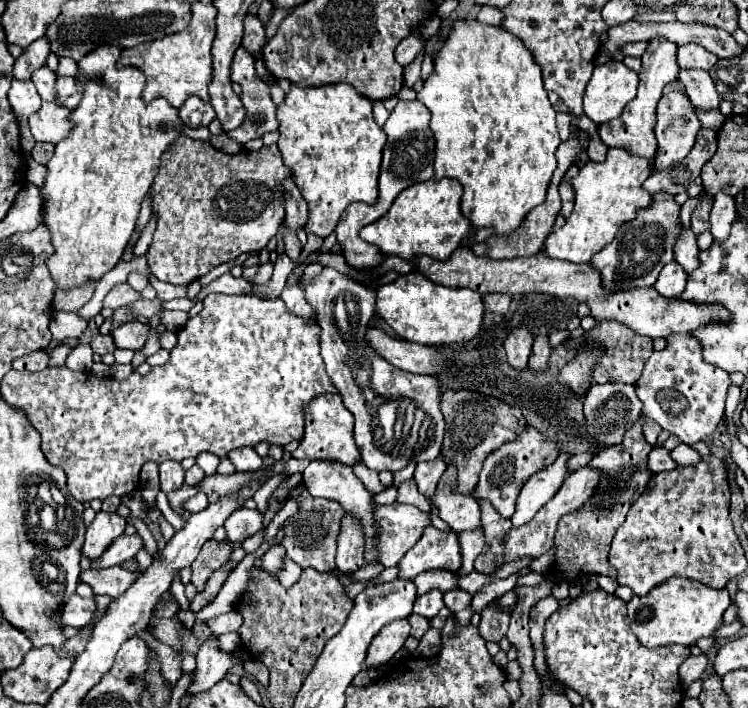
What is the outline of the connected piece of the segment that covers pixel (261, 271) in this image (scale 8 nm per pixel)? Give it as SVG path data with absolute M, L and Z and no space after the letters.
M272 261L260 265L258 267L258 273L252 277L252 285L264 285L264 283L268 283L270 277L272 277L272 267L274 267Z

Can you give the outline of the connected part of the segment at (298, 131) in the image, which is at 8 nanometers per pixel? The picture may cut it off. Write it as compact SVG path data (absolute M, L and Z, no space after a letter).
M290 85L288 95L278 105L278 123L280 139L278 147L284 163L294 173L294 183L308 201L310 217L306 231L312 231L320 237L332 233L338 225L340 215L354 201L374 203L378 197L378 171L382 161L382 147L386 145L386 133L376 125L372 117L372 103L366 97L360 97L350 85L322 85L322 87L298 87Z

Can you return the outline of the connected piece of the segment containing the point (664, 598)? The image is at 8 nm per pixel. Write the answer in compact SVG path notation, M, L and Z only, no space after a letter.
M672 577L664 585L658 585L648 595L634 595L628 603L628 619L638 641L646 647L660 645L686 645L692 647L700 637L714 635L722 625L722 615L730 607L732 599L726 589L712 589L700 581Z

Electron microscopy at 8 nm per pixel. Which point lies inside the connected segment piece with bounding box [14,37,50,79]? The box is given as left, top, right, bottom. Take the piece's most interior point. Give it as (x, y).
(35, 56)

